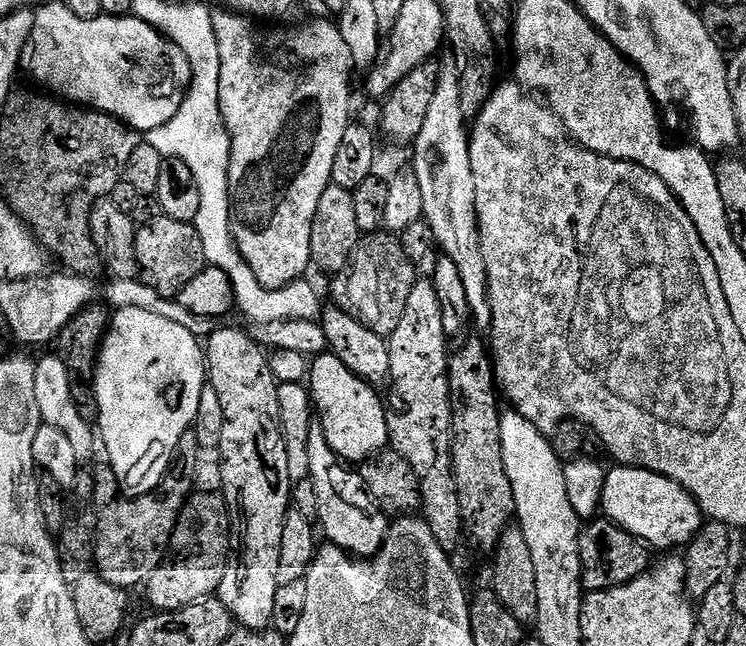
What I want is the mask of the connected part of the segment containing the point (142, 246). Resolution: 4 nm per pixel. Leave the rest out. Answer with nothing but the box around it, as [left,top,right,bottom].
[136,215,206,298]

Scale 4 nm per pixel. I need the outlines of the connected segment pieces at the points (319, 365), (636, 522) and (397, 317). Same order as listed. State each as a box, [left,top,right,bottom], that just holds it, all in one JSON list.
[[306,350,390,466],[602,466,706,550],[331,230,418,337]]

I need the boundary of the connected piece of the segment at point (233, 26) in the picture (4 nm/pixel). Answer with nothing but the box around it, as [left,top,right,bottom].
[212,10,354,288]

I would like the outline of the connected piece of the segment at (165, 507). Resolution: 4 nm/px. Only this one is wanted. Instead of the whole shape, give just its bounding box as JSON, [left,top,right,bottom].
[92,430,198,590]

